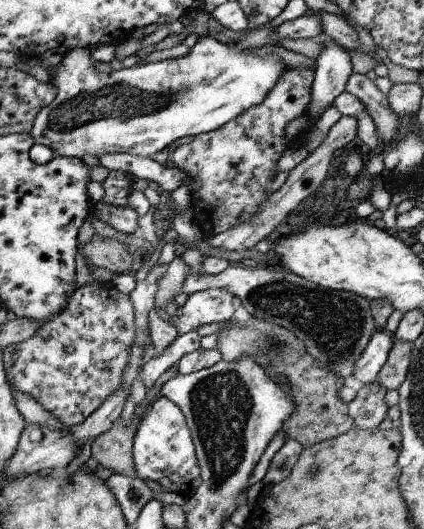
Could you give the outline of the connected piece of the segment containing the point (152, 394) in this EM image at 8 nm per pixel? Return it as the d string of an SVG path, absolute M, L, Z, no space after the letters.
M170 365L154 381L154 385L150 389L146 389L145 398L134 407L130 423L124 425L120 420L114 421L104 433L94 437L90 445L90 460L95 465L100 464L118 475L136 477L134 463L132 463L132 439L135 428L141 419L143 409L161 396L159 390L162 384L176 374L176 365Z

